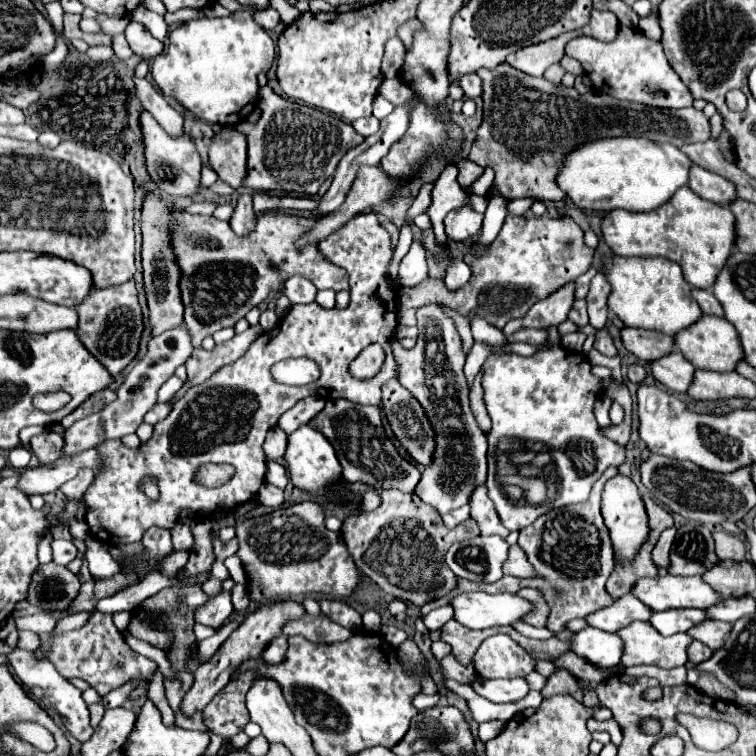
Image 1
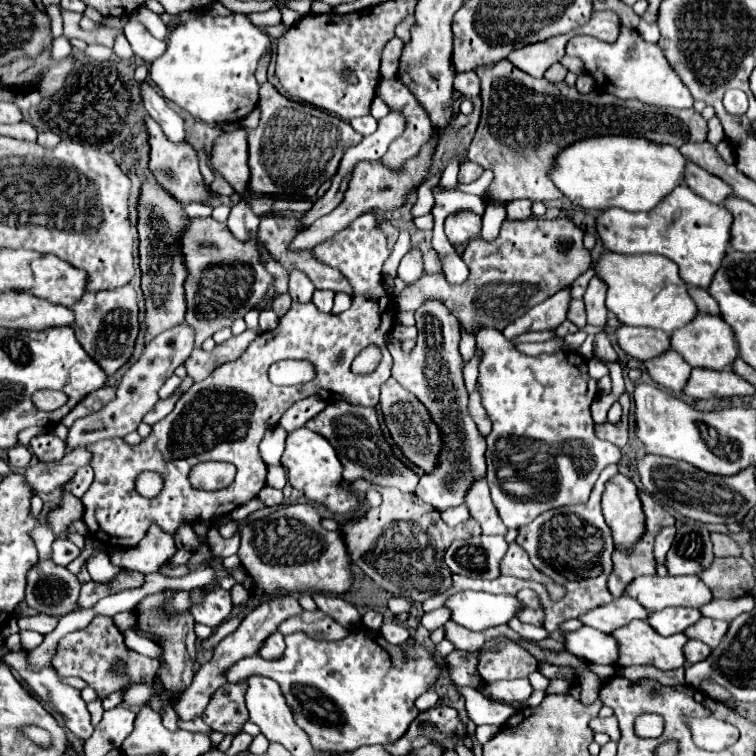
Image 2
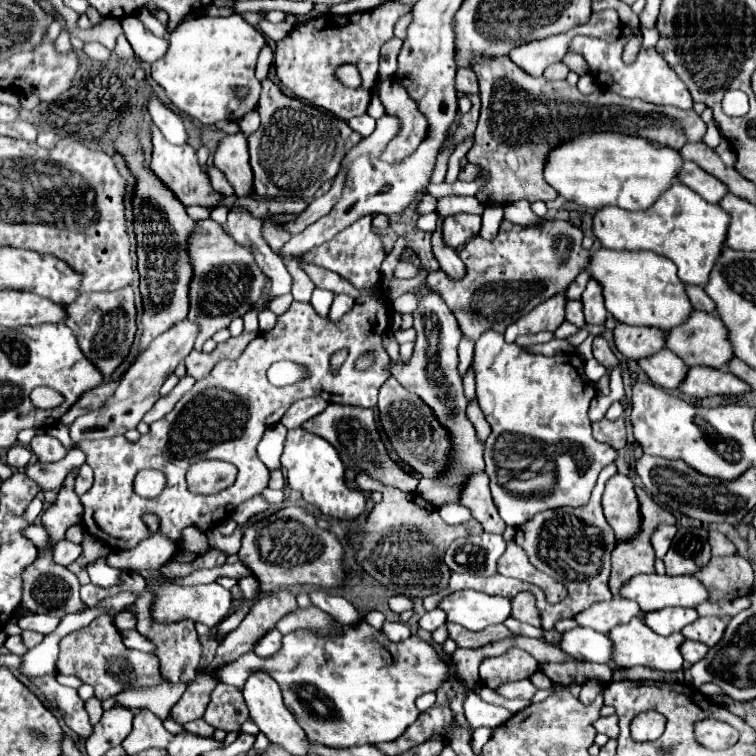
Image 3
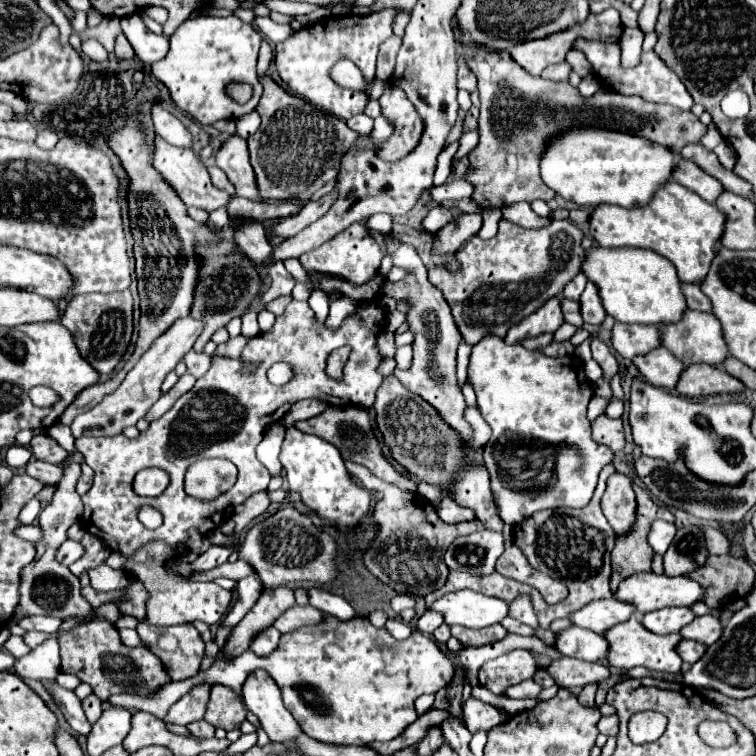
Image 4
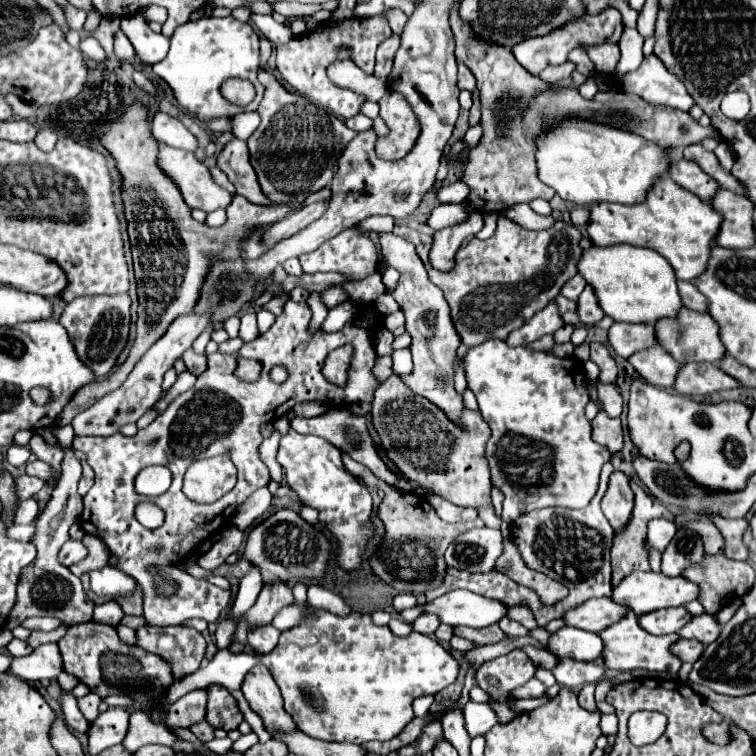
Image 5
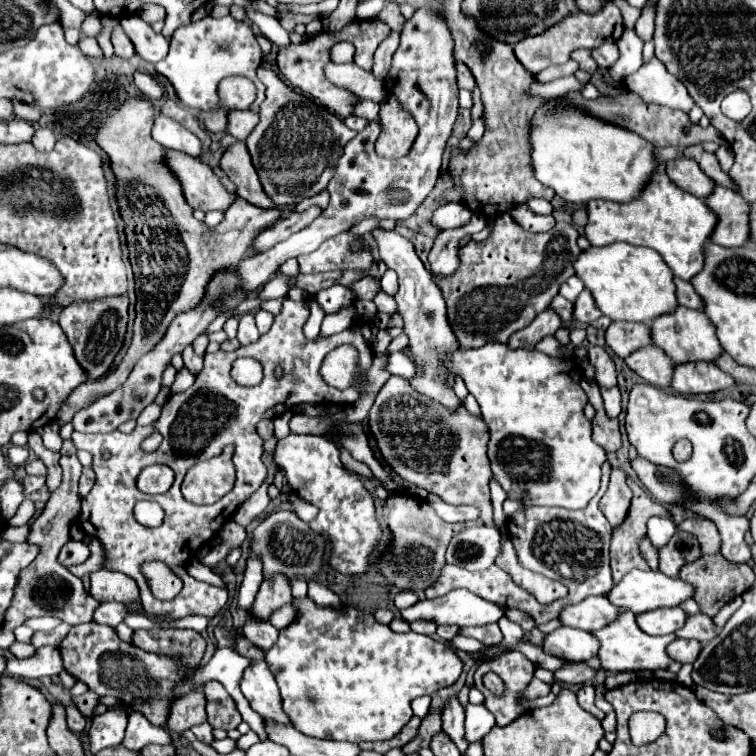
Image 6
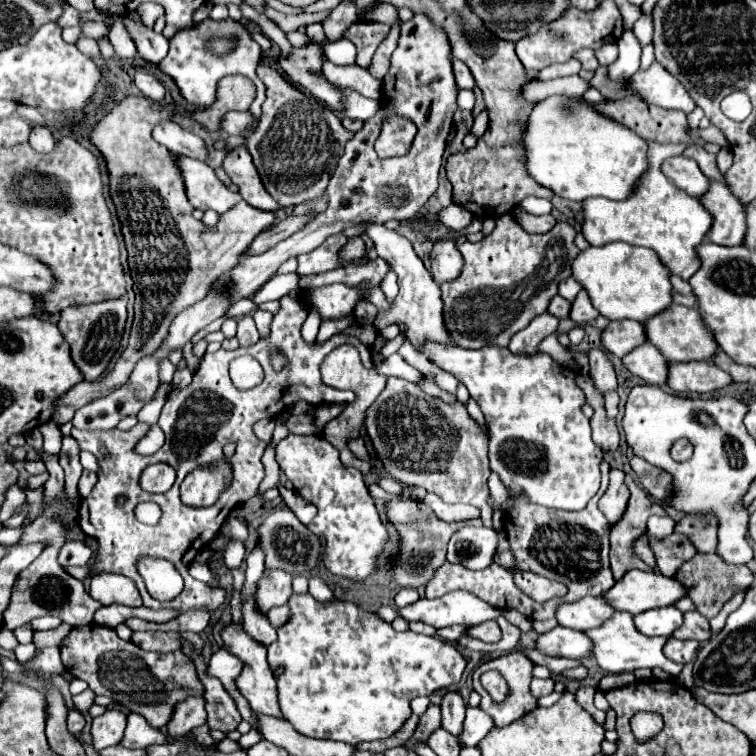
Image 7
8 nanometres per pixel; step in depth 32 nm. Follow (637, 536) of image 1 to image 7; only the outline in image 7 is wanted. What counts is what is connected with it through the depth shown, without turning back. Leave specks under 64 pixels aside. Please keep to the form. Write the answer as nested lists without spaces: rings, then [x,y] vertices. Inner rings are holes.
[[[612,470],[610,472],[610,486],[598,502],[600,510],[604,512],[604,516],[608,518],[610,524],[616,524],[620,520],[620,516],[626,510],[628,498],[630,498],[630,490],[624,484],[624,472],[622,470]]]

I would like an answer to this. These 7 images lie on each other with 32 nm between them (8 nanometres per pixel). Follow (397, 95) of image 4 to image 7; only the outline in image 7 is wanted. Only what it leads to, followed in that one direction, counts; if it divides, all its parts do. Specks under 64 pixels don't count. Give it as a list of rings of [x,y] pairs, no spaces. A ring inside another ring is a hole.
[[[386,116],[382,132],[376,140],[376,152],[380,158],[404,156],[416,136],[416,124],[402,116]]]

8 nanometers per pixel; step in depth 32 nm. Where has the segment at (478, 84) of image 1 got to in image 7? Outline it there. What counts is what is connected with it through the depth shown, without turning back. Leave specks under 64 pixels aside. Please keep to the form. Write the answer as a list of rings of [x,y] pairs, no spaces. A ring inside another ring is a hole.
[[[452,60],[452,64],[454,64],[454,74],[456,74],[456,84],[458,84],[458,88],[472,90],[472,88],[474,88],[474,80],[472,80],[472,74],[468,72],[468,66],[462,64],[460,60]]]

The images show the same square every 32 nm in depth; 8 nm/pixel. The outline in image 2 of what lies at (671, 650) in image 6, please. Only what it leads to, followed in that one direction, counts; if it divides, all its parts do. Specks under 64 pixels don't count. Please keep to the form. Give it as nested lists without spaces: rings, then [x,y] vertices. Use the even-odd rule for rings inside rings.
[[[690,640],[686,646],[684,646],[684,654],[686,654],[686,660],[690,662],[690,664],[696,664],[696,662],[700,662],[700,660],[706,660],[708,656],[710,656],[710,648],[704,644],[704,642],[700,642],[700,640]]]

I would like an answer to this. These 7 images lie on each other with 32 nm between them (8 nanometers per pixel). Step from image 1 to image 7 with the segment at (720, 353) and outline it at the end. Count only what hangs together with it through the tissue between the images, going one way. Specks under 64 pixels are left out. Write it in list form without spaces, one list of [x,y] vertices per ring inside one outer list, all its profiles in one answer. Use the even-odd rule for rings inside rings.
[[[670,306],[668,310],[652,316],[652,320],[646,322],[646,334],[648,340],[672,362],[690,362],[690,360],[710,360],[718,352],[718,344],[704,328],[704,320],[700,320],[700,312],[690,310],[686,306]]]

